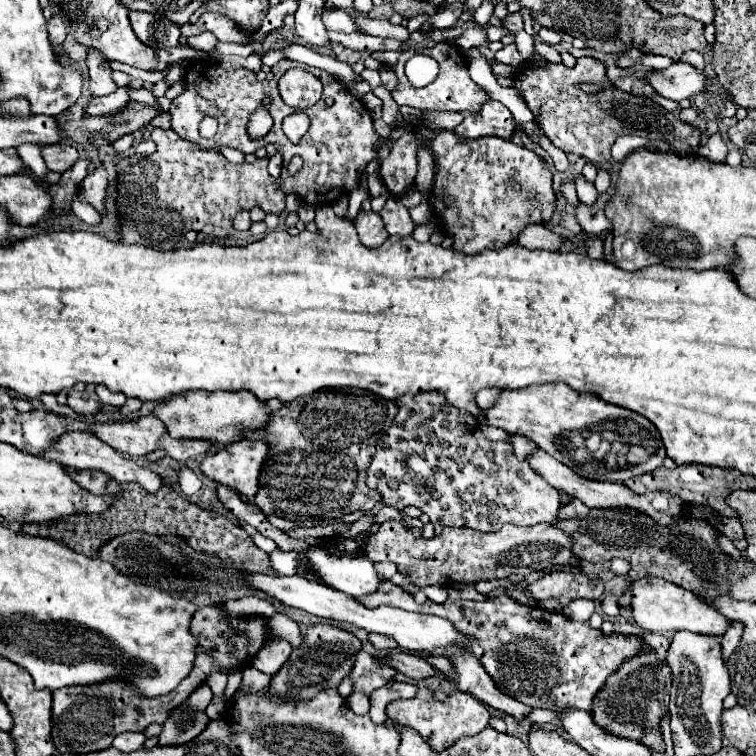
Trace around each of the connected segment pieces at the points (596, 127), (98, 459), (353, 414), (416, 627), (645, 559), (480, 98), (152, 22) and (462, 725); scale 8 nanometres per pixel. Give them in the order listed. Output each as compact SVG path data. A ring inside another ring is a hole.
M593 57L577 59L577 65L573 69L565 67L563 63L559 65L547 63L545 67L525 65L521 75L517 75L515 89L527 101L529 109L535 115L535 121L547 133L547 137L553 141L555 147L559 147L567 155L573 153L591 163L609 161L611 145L619 135L639 135L651 141L661 139L669 143L675 151L687 155L697 153L697 147L701 143L701 131L697 131L693 125L679 121L675 113L667 113L651 99L615 89L605 75L603 63ZM583 81L599 83L605 87L605 91L587 95L577 87L577 83Z
M65 433L65 437L61 437L61 441L57 441L57 445L53 445L53 449L47 449L43 457L47 461L57 461L57 463L61 463L65 467L73 467L73 469L101 469L107 475L111 475L113 479L117 479L119 483L135 481L145 491L151 491L151 493L155 493L161 487L161 477L157 473L153 473L147 467L139 467L135 461L123 457L121 453L117 453L113 447L105 445L101 439L97 439L91 433Z
M323 389L283 405L279 411L269 415L269 421L263 427L245 435L245 439L257 439L257 435L263 435L263 441L269 445L269 457L261 467L259 491L253 501L265 515L279 515L295 523L315 517L337 519L355 511L369 513L379 501L379 493L365 485L367 467L375 453L377 441L385 435L395 415L395 401L385 401L383 397L361 389Z
M241 571L241 579L249 589L263 591L265 595L277 599L283 605L307 611L315 617L333 619L333 621L347 621L347 623L351 623L359 629L365 629L369 633L381 633L381 635L393 637L403 649L409 649L409 651L425 651L425 649L437 649L437 647L459 647L459 643L469 645L469 639L465 635L461 635L449 621L445 621L441 617L409 613L409 611L395 609L395 607L367 609L357 599L353 599L341 591L335 591L335 589L331 589L319 581L311 581L307 577L301 577L301 575L275 577L275 575L265 575L265 573Z
M591 509L587 519L565 519L559 521L557 527L567 531L573 537L573 555L583 561L609 561L615 557L631 561L629 581L625 583L625 595L619 601L621 615L627 621L633 621L629 603L631 603L631 583L641 577L663 577L669 583L675 583L683 589L695 589L705 597L717 597L721 593L729 593L727 581L727 563L729 555L725 555L717 545L717 533L711 523L685 519L671 527L655 525L647 515L629 511L629 509Z
M437 43L433 49L425 49L421 53L433 57L435 61L439 61L439 75L427 87L421 87L421 89L413 87L409 83L409 79L405 77L403 67L415 55L415 51L401 53L397 65L393 67L395 75L399 77L399 85L391 91L391 95L393 95L397 105L411 105L411 107L417 107L421 111L471 111L471 113L477 113L477 109L481 109L481 105L485 101L489 101L489 95L475 81L471 81L467 69L465 69L465 59L459 55L455 45L451 45L451 43Z
M131 11L129 13L131 27L135 35L149 45L151 49L161 49L161 47L177 47L179 45L179 25L169 21L167 17L157 17L155 13L139 13Z
M419 687L415 697L391 701L387 705L387 719L393 719L403 727L415 729L429 743L429 747L433 747L433 751L443 751L451 747L459 737L475 735L485 729L489 725L489 711L481 701L473 699L469 693L455 691L445 701L439 701L431 689Z

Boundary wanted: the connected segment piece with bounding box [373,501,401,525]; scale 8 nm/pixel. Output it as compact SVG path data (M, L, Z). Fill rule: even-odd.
M379 501L379 505L377 505L377 509L373 509L373 523L377 523L377 525L381 525L381 523L385 523L387 519L401 519L401 513L397 513L397 509L391 509L391 507L385 507L381 501Z

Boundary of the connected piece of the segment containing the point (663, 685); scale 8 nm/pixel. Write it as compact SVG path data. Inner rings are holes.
M645 651L631 661L625 661L625 665L607 679L605 687L595 697L593 721L613 735L639 741L645 727L659 729L659 719L669 703L669 685L671 675L667 663L659 663L653 651Z

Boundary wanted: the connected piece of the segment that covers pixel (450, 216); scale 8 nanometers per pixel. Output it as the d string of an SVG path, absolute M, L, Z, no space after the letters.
M441 131L431 143L423 145L435 153L435 185L433 185L433 213L445 225L445 233L453 237L453 249L473 255L483 249L501 249L511 243L529 223L545 223L555 211L555 193L551 189L551 171L547 163L523 145L515 145L499 137L467 139L459 143L451 131Z

